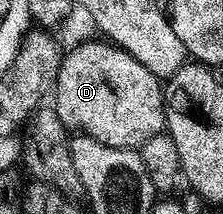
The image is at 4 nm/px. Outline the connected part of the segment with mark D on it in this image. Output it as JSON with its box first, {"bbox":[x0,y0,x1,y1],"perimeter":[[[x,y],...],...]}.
{"bbox":[51,39,165,149],"perimeter":[[[96,39],[77,44],[62,55],[51,107],[66,128],[95,138],[103,146],[140,149],[142,144],[165,132],[162,81],[141,60],[131,58],[127,50]]]}

